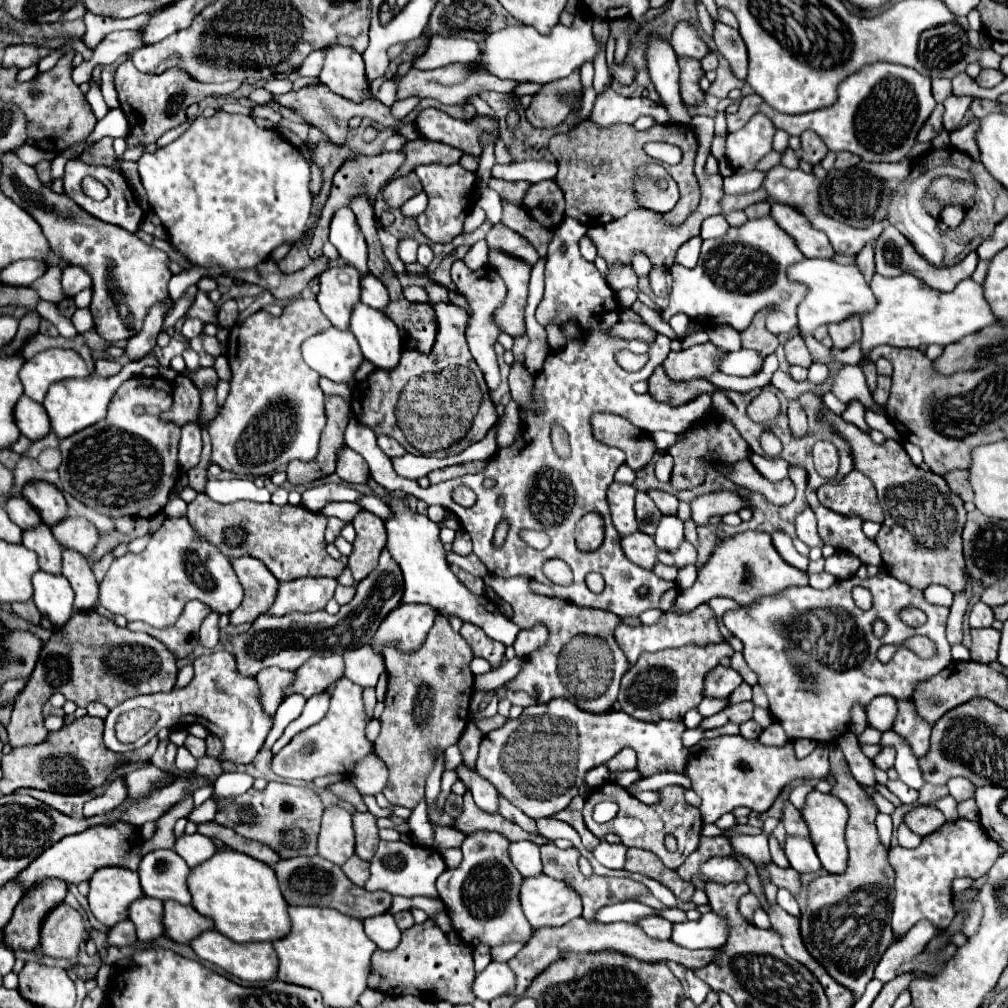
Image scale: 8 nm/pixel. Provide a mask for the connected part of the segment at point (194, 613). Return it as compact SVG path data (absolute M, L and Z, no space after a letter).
M193 600L191 604L185 606L183 616L171 628L157 630L157 628L151 628L149 624L143 624L143 622L129 622L127 628L133 632L145 632L145 634L157 638L159 642L163 642L167 646L167 650L175 656L175 660L183 660L197 646L199 626L209 612L211 612L211 608L207 608L207 604Z

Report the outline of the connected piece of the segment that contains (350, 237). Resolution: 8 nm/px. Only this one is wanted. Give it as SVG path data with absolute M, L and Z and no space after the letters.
M339 208L331 220L331 244L339 250L345 264L353 266L361 276L369 274L367 268L367 242L355 220L351 208Z

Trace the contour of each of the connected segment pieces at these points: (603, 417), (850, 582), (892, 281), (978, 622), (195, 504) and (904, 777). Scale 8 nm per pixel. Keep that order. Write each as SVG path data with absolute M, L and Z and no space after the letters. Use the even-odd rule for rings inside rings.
M595 414L593 434L603 444L621 448L627 454L627 466L634 471L647 466L657 452L649 432L635 428L631 422L615 414Z
M881 574L871 580L851 576L827 590L815 590L811 586L787 588L777 596L761 598L751 608L727 612L723 622L733 636L745 644L743 656L757 674L759 686L769 698L769 710L783 726L785 734L791 740L809 738L829 744L849 730L851 708L855 704L867 706L881 694L905 700L913 696L917 684L951 664L951 646L945 638L947 618L949 608L927 604L921 590L911 588L889 574ZM853 586L863 586L871 592L873 606L869 610L861 610L855 604L851 596ZM907 606L923 610L927 614L927 624L919 628L907 626L899 618L901 610ZM875 618L887 622L889 630L883 638L877 638L871 632ZM915 634L923 634L937 644L937 654L931 660L923 660L903 648L903 642ZM883 644L897 646L895 656L887 664L877 660L877 650Z
M875 274L871 280L871 290L875 292L879 304L875 312L861 318L863 354L871 352L875 346L881 344L899 346L899 348L905 346L919 348L921 344L947 346L997 322L997 316L993 314L989 302L983 296L983 286L973 282L971 278L959 282L953 292L939 292L929 288L923 280L911 274L901 274L897 278L885 278Z
M977 602L973 608L971 608L971 614L969 614L969 624L971 628L989 628L993 624L995 616L993 616L993 610L983 604L983 602Z
M197 494L187 508L187 520L193 530L211 542L221 554L227 558L257 558L279 582L291 582L305 576L339 578L345 570L341 560L333 560L325 552L327 518L317 512L309 512L303 506L275 506L249 500L219 504L205 494Z
M887 730L881 738L880 745L893 746L897 750L895 770L899 774L899 780L905 782L909 788L921 790L925 784L925 778L923 778L923 772L919 768L919 758L913 754L907 740L903 740L903 736L899 736L897 732Z

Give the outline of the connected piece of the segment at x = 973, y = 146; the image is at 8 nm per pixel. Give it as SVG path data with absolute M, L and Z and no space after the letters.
M973 116L965 128L951 134L951 144L957 150L961 150L963 154L967 154L969 158L973 158L975 162L981 160L981 152L977 146L977 140L975 140L975 132L979 130L979 126L981 126L981 120L977 116Z

